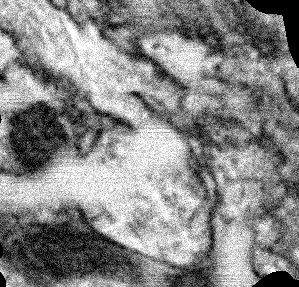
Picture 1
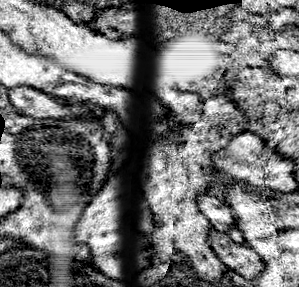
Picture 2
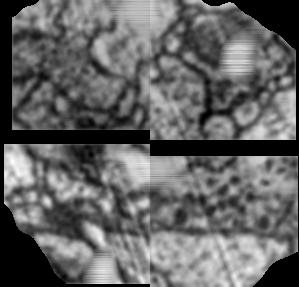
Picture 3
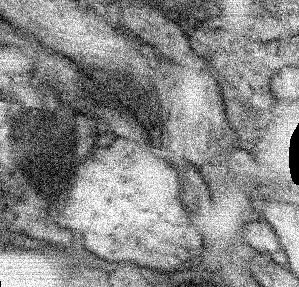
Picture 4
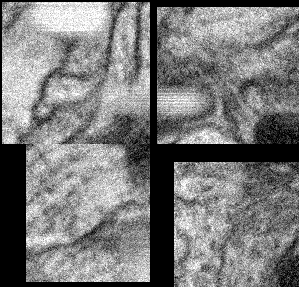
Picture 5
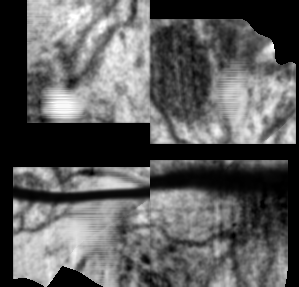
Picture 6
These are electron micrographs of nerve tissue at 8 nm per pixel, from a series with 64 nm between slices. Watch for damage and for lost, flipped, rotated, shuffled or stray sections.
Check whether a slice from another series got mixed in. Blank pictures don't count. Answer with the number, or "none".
3

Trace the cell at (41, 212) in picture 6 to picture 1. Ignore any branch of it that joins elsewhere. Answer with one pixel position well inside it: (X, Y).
(268, 231)

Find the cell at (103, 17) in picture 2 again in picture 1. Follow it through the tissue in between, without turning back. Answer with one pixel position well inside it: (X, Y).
(80, 4)

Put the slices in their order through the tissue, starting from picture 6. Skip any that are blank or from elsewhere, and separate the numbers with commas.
6, 5, 4, 2, 1

